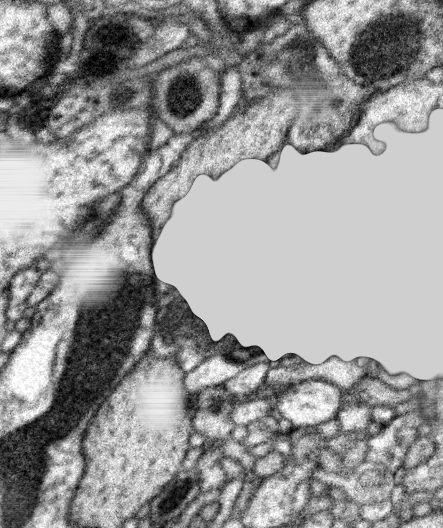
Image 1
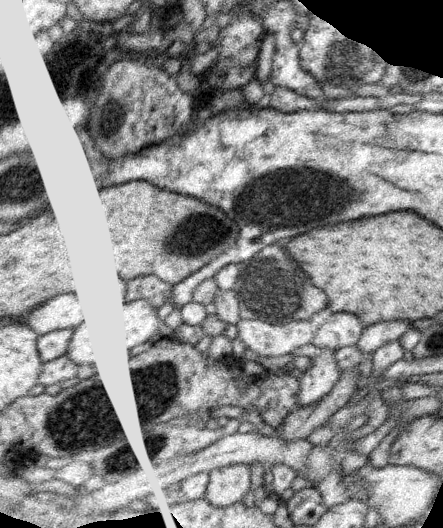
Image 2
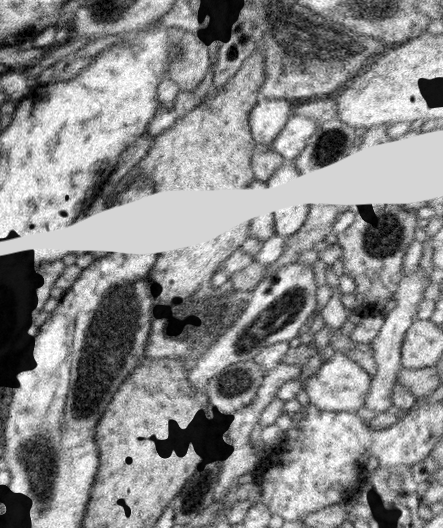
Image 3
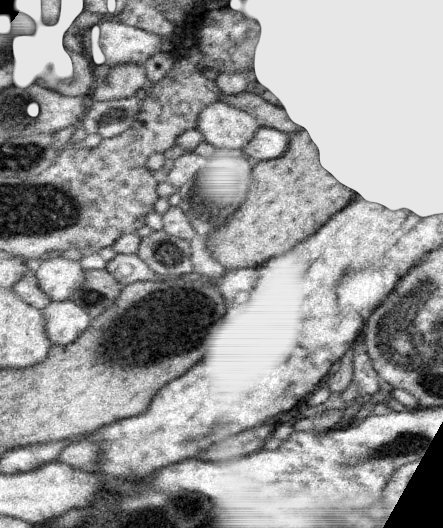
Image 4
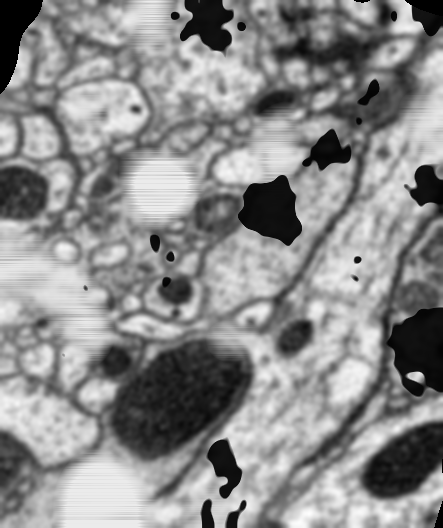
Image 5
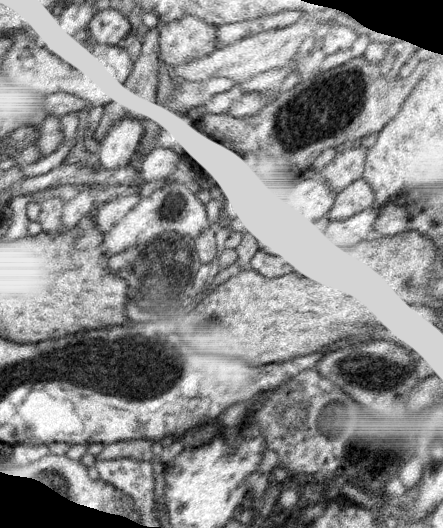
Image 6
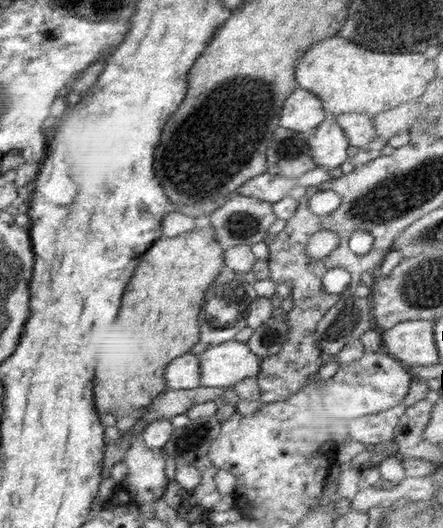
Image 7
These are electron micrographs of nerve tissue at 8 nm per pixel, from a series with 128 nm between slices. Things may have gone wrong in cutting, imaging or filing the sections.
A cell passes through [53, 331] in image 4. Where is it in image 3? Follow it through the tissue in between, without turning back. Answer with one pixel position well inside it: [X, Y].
[270, 115]

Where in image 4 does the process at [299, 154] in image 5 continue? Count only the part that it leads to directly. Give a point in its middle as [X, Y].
[265, 142]

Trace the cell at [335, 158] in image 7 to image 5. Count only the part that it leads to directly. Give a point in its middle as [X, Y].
[75, 362]

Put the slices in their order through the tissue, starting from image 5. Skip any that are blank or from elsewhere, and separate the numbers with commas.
5, 7, 4, 2, 6, 1, 3

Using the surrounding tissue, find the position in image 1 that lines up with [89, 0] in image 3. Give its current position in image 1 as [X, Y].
[83, 54]

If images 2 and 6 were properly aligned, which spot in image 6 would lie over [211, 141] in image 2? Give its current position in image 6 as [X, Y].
[217, 411]

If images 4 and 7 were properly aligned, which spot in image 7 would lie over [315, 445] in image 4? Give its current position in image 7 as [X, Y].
[18, 117]

